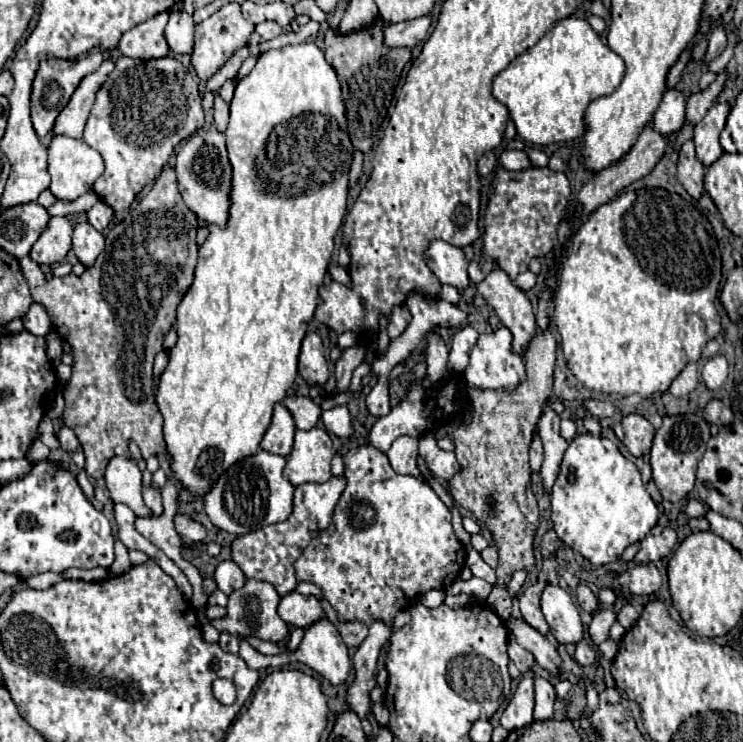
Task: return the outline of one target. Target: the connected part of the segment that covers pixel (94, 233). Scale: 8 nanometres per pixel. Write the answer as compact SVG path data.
M89 221L75 225L75 229L73 229L73 251L85 267L95 263L95 259L103 251L103 247L105 247L105 237Z

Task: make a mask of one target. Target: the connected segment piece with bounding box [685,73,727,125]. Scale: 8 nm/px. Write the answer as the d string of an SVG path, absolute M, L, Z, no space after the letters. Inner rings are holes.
M719 73L717 79L715 79L707 89L703 89L703 91L699 91L699 93L693 93L693 95L689 97L689 101L687 101L687 111L685 111L685 117L687 117L685 121L687 121L687 123L697 125L697 123L705 117L707 109L713 105L715 97L717 97L719 91L723 89L725 79L727 79L727 73Z

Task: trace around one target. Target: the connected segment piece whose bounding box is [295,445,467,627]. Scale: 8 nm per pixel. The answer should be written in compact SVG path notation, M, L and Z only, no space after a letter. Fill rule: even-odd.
M361 445L345 455L347 487L335 505L327 531L321 531L303 549L295 561L297 581L313 583L337 611L339 621L361 621L367 627L375 621L391 623L399 611L415 605L431 589L447 589L459 579L465 567L465 547L451 527L451 513L437 493L411 475L399 475L391 469L383 451Z

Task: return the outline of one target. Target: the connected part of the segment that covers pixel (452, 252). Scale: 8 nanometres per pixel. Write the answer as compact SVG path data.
M433 239L427 247L425 263L441 283L453 285L457 289L469 285L467 259L459 247L449 245L441 239Z

